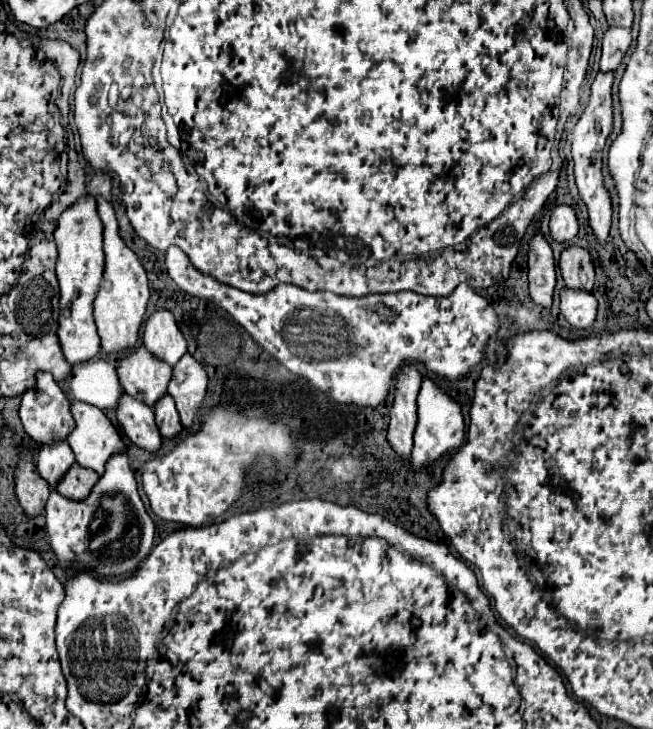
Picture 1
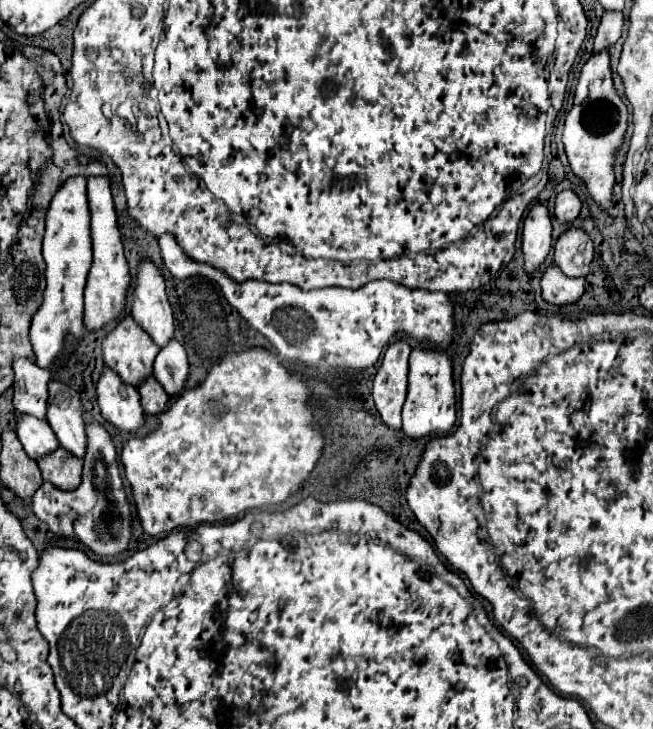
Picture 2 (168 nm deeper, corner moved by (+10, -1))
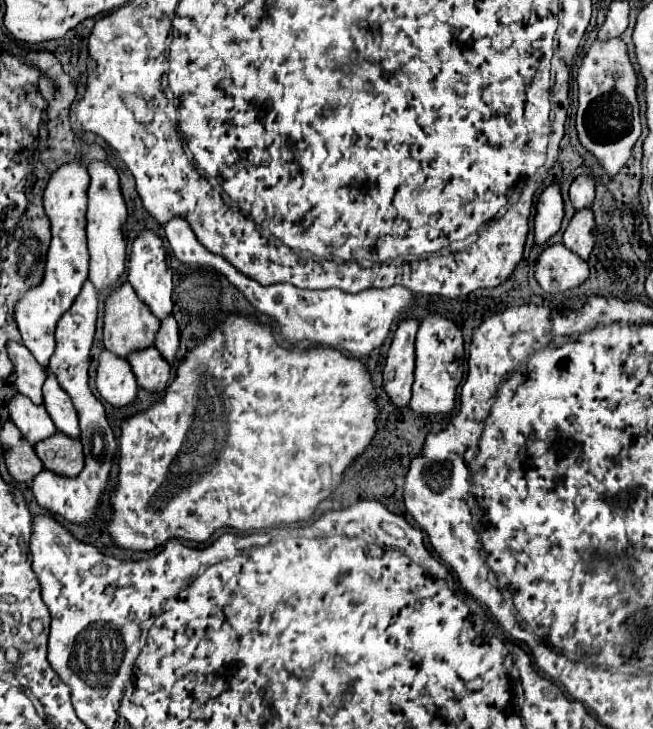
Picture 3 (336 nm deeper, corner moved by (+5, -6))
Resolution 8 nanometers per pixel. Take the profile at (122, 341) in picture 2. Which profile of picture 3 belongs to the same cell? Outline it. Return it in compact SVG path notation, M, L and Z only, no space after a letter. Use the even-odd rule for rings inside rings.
M127 281L123 285L115 287L109 293L109 297L105 299L103 321L105 321L105 329L103 329L105 331L105 337L103 337L105 349L109 349L111 353L115 353L119 357L127 357L133 351L151 347L155 341L155 335L159 331L159 325L161 325L157 321L157 317L153 317L153 313L149 313L149 307L137 297L135 289Z

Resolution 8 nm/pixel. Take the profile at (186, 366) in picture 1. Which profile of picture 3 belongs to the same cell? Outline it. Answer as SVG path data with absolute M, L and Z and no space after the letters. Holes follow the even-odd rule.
M169 315L165 321L161 321L161 329L157 331L157 341L155 347L161 351L161 355L173 363L179 347L179 331L177 331L177 321L173 315Z

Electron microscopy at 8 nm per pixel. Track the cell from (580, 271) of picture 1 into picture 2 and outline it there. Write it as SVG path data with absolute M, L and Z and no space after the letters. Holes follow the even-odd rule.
M568 228L554 246L554 264L570 278L586 276L592 256L592 240L580 228Z

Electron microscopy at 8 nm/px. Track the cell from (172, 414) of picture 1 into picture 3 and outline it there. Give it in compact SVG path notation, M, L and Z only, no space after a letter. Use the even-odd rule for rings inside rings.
M155 347L145 349L145 353L133 353L133 357L127 357L127 361L133 367L139 387L159 393L169 383L171 365L161 357L161 353L157 353Z

